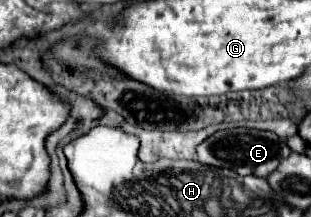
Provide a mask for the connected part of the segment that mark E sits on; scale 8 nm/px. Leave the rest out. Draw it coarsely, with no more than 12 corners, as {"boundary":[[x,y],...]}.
{"boundary":[[255,129],[217,131],[197,147],[203,165],[271,175],[291,149]]}

